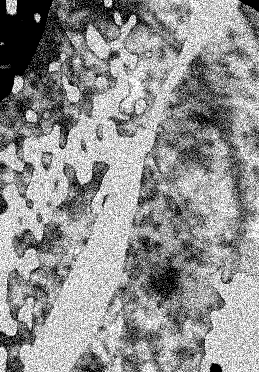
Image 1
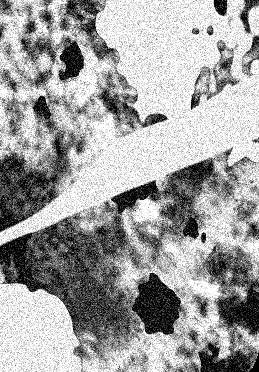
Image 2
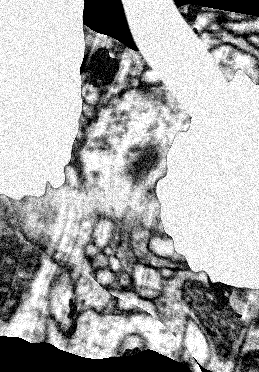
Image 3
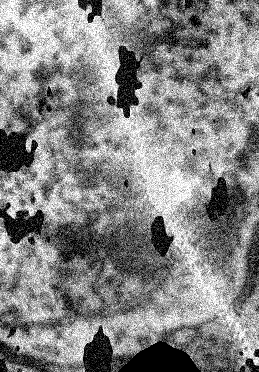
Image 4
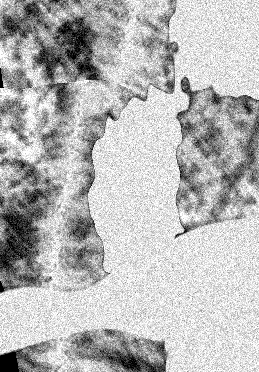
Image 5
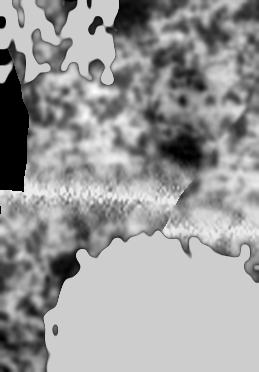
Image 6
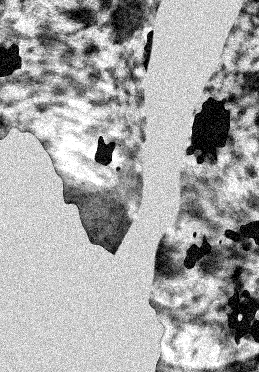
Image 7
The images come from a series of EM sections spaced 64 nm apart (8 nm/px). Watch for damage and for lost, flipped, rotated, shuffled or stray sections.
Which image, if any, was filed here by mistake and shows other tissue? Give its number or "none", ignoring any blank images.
3

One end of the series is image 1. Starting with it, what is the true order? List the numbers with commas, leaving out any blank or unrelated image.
1, 5, 6, 7, 4, 2

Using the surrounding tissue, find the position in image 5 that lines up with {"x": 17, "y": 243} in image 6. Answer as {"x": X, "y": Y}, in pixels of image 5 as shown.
{"x": 40, "y": 196}

